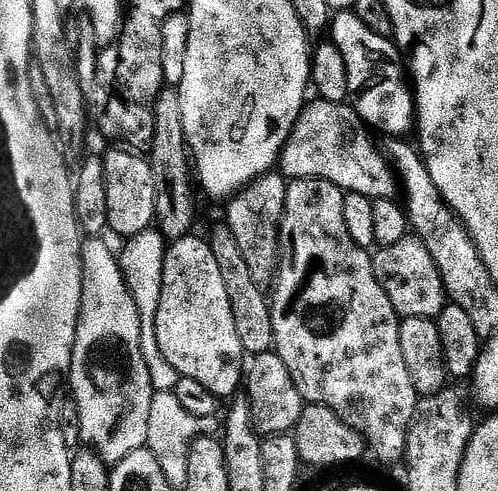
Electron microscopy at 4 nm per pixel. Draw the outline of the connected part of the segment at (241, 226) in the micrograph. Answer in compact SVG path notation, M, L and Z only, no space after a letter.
M281 172L262 173L261 176L254 178L246 188L239 190L229 200L226 207L225 222L228 223L236 237L240 252L250 270L252 281L263 293L270 289L288 253L283 245L286 239L286 229L282 224L290 191L286 184L288 184L287 178Z

